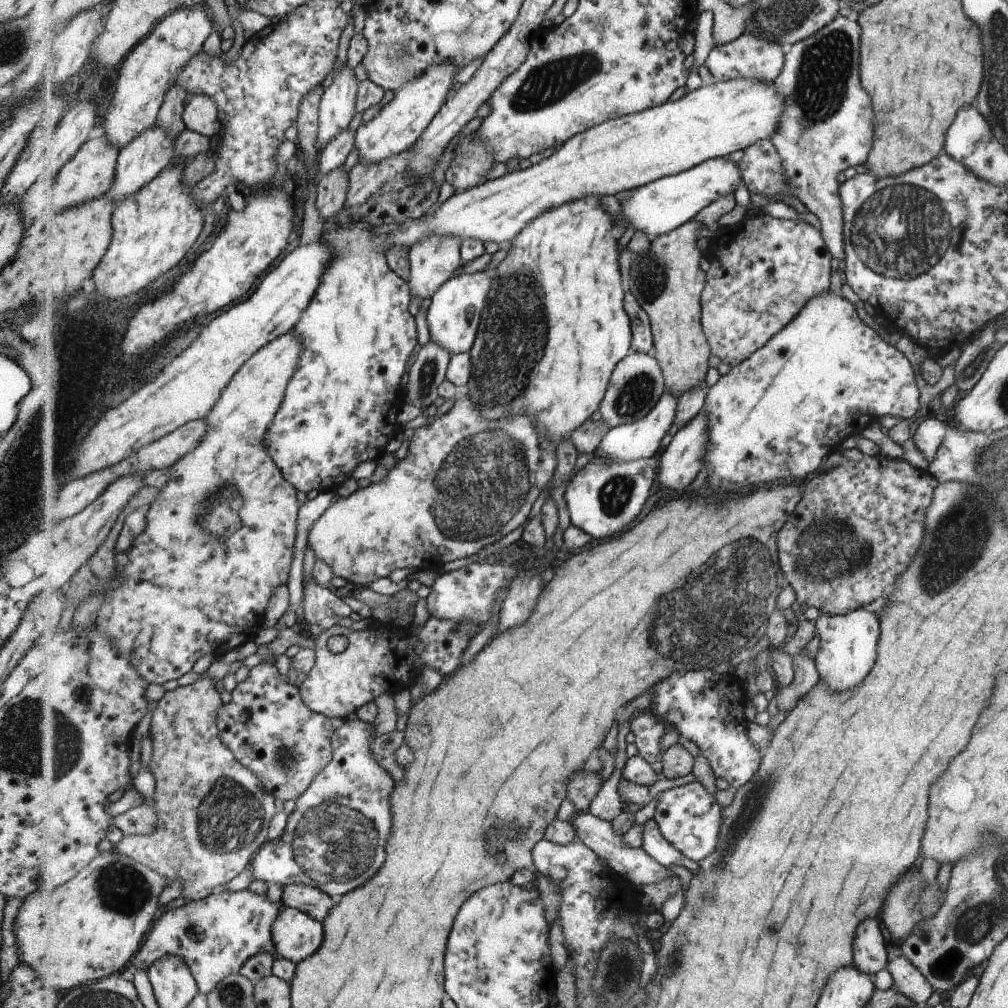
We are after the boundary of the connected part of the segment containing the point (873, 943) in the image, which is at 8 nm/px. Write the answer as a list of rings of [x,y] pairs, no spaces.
[[[871,919],[860,926],[854,942],[854,966],[860,973],[875,979],[887,968],[885,936],[881,921]]]

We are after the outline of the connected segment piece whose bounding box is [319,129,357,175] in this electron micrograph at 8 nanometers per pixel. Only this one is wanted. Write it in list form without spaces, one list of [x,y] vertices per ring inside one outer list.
[[[357,130],[341,131],[325,148],[321,149],[320,172],[323,175],[337,170],[345,164],[345,158],[356,148]]]

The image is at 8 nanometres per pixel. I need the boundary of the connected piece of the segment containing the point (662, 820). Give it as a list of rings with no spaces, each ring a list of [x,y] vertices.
[[[691,781],[680,787],[662,792],[656,798],[656,808],[653,818],[658,822],[662,835],[673,843],[685,857],[698,863],[715,852],[720,841],[720,828],[724,819],[722,807],[715,797],[701,785],[701,782]]]

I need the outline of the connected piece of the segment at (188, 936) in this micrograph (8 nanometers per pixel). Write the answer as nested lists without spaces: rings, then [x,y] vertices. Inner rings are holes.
[[[247,889],[190,901],[161,915],[144,939],[135,964],[147,969],[165,955],[182,956],[192,968],[200,992],[210,995],[227,977],[241,974],[251,957],[263,952],[276,955],[272,926],[283,907],[281,900],[269,902],[266,896],[257,896]]]

